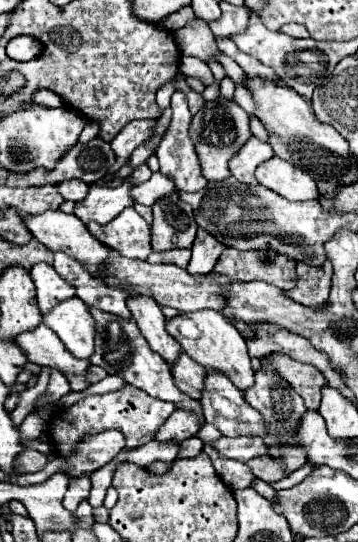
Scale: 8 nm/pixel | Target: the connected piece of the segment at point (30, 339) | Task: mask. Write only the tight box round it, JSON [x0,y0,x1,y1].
[16,324,92,392]

